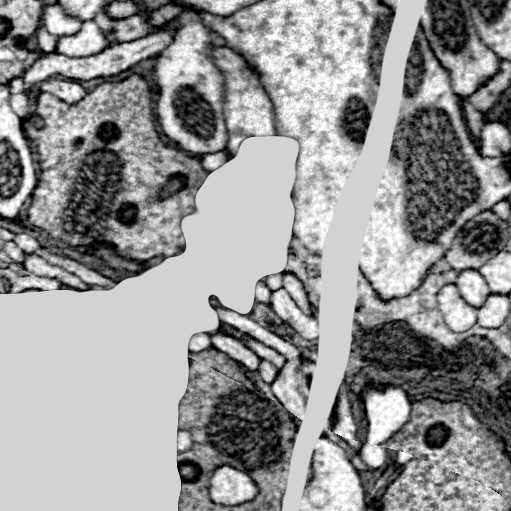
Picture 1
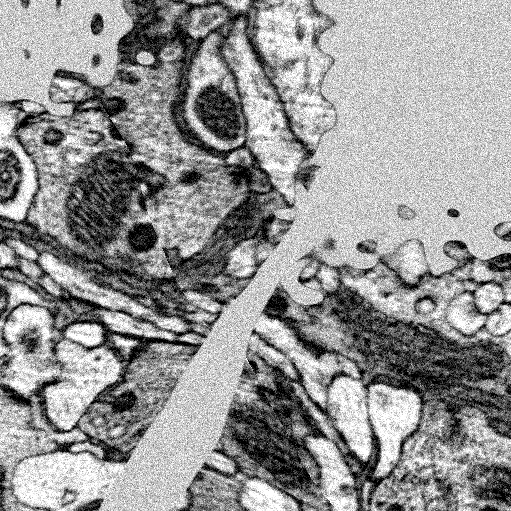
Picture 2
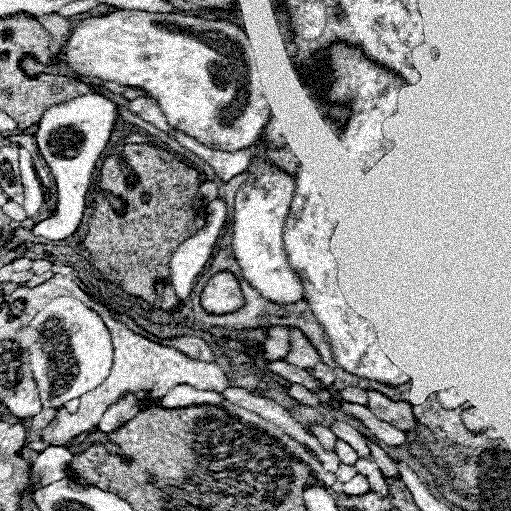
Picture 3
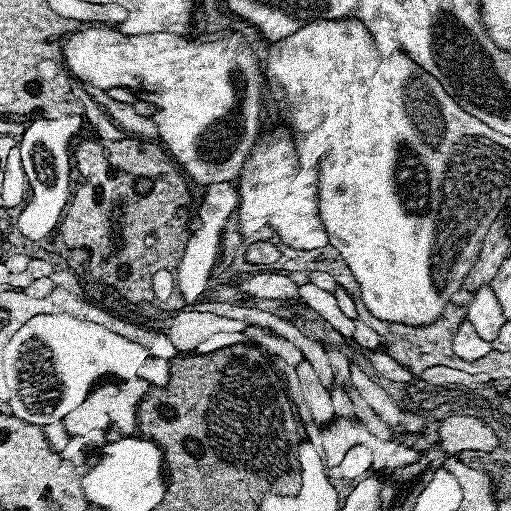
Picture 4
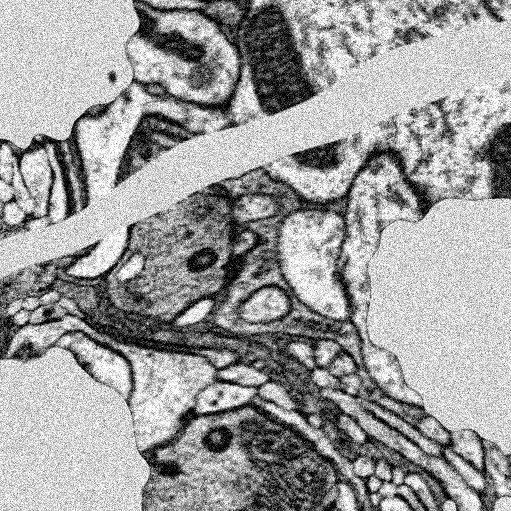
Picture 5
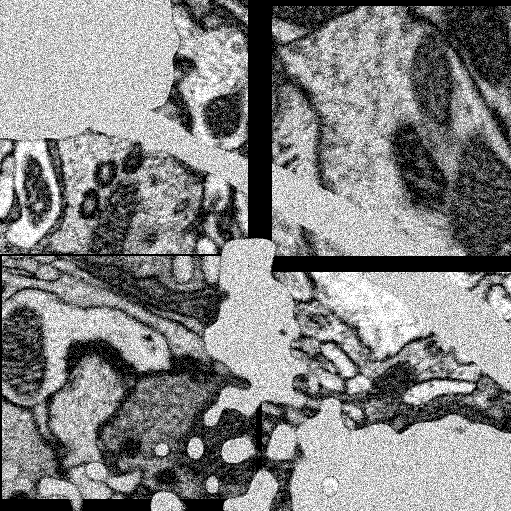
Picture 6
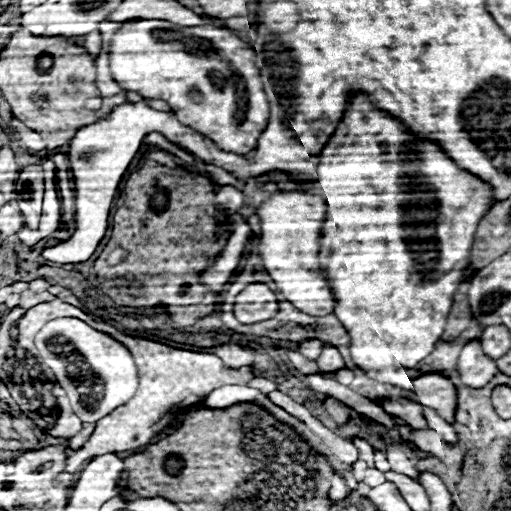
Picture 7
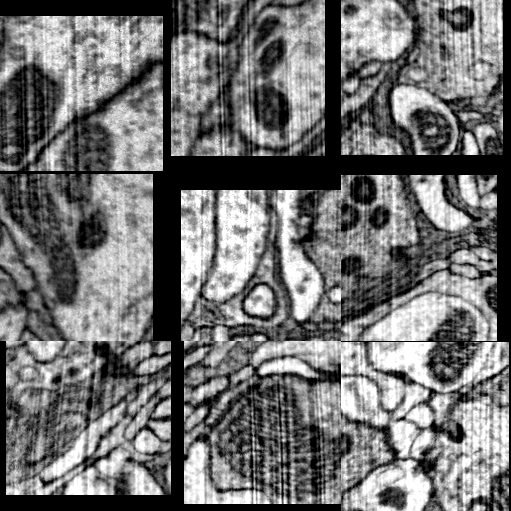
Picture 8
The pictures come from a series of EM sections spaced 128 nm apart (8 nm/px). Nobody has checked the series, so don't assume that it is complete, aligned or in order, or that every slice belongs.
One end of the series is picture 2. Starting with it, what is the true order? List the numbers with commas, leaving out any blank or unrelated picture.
2, 1, 6, 4, 8, 3, 7, 5

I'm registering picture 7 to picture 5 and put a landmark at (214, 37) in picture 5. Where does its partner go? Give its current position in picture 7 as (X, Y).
(233, 70)

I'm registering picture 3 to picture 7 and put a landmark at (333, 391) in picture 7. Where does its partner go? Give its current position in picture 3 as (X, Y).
(310, 394)

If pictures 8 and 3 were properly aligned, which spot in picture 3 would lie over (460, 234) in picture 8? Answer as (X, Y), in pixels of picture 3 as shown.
(42, 237)

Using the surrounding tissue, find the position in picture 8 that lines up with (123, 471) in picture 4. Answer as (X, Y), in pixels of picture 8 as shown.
(405, 482)

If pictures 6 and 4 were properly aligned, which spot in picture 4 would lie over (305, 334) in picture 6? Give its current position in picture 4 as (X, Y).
(310, 262)

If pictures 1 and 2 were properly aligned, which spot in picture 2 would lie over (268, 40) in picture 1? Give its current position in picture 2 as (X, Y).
(273, 38)

